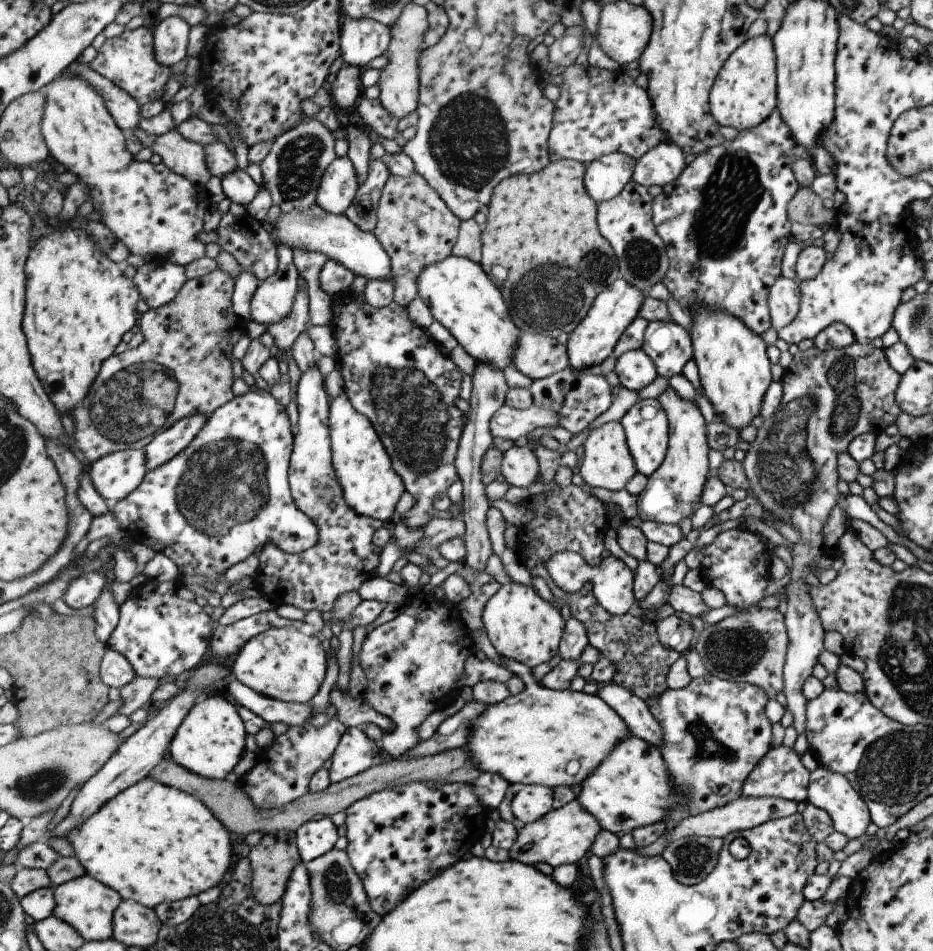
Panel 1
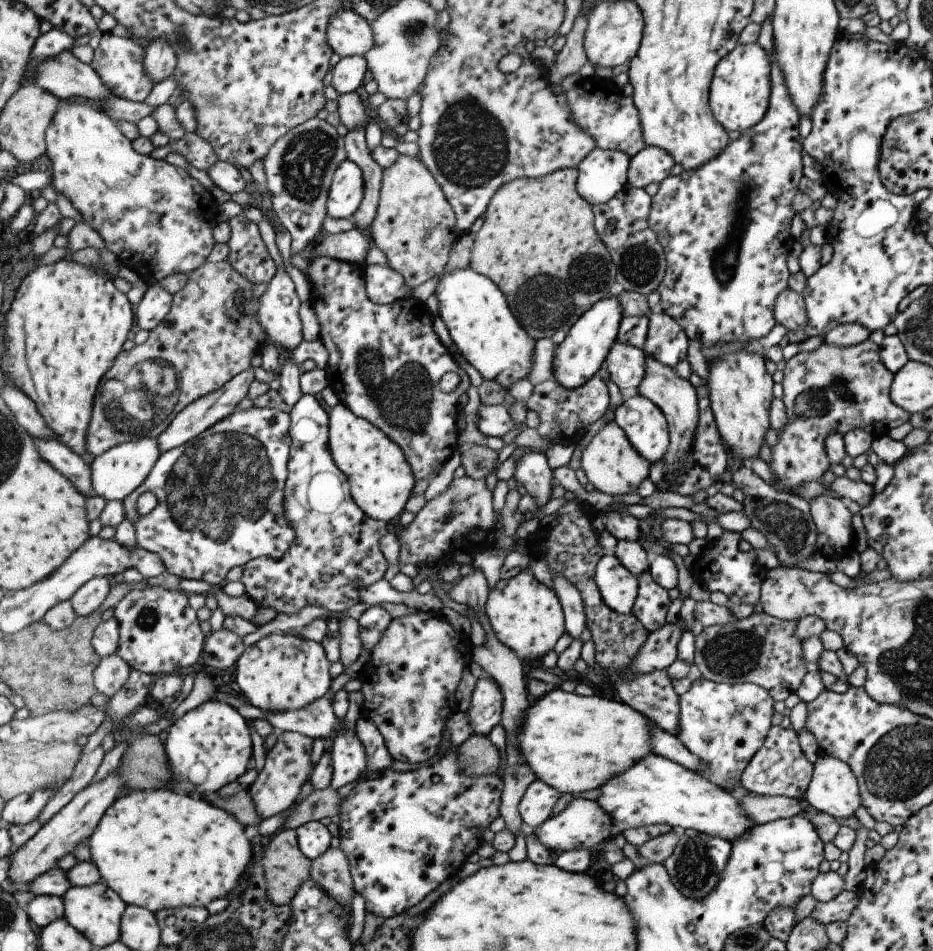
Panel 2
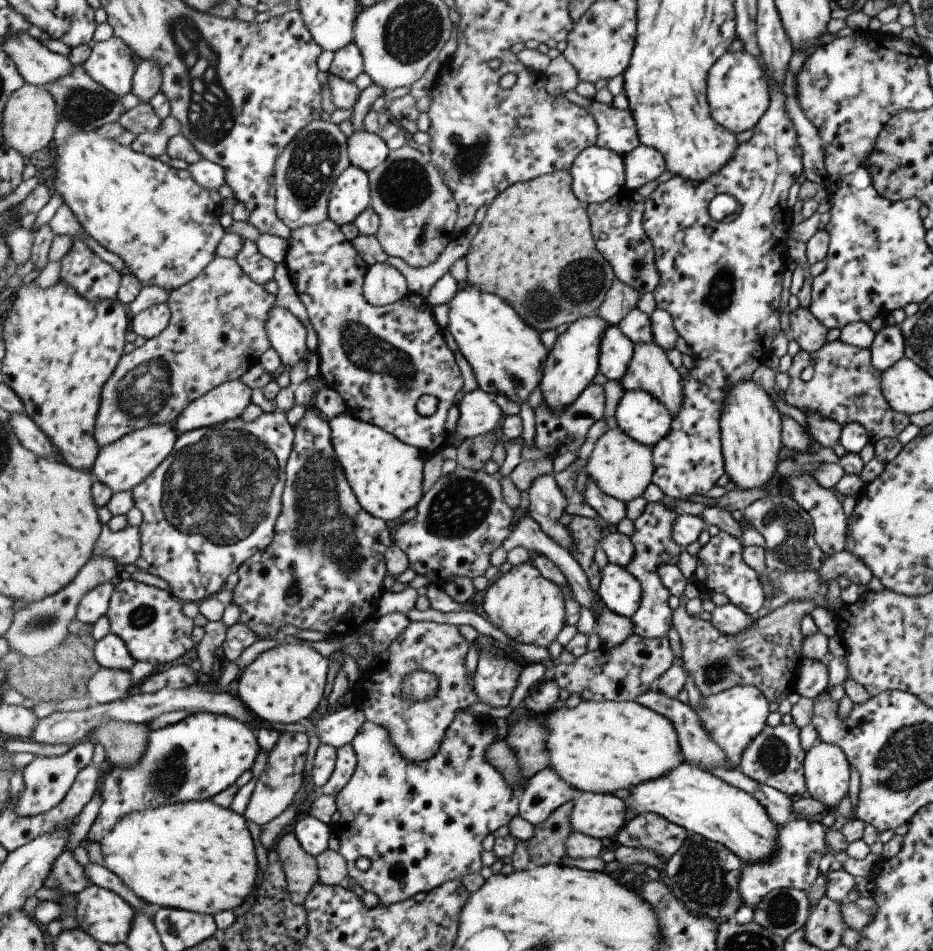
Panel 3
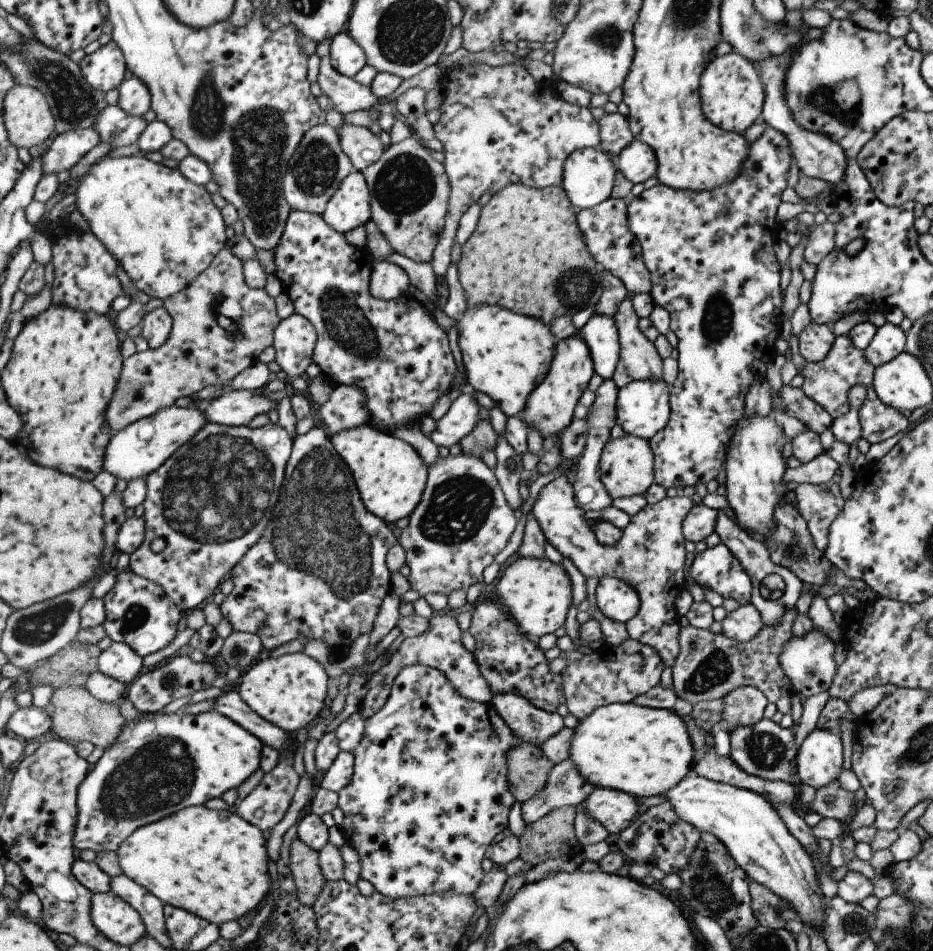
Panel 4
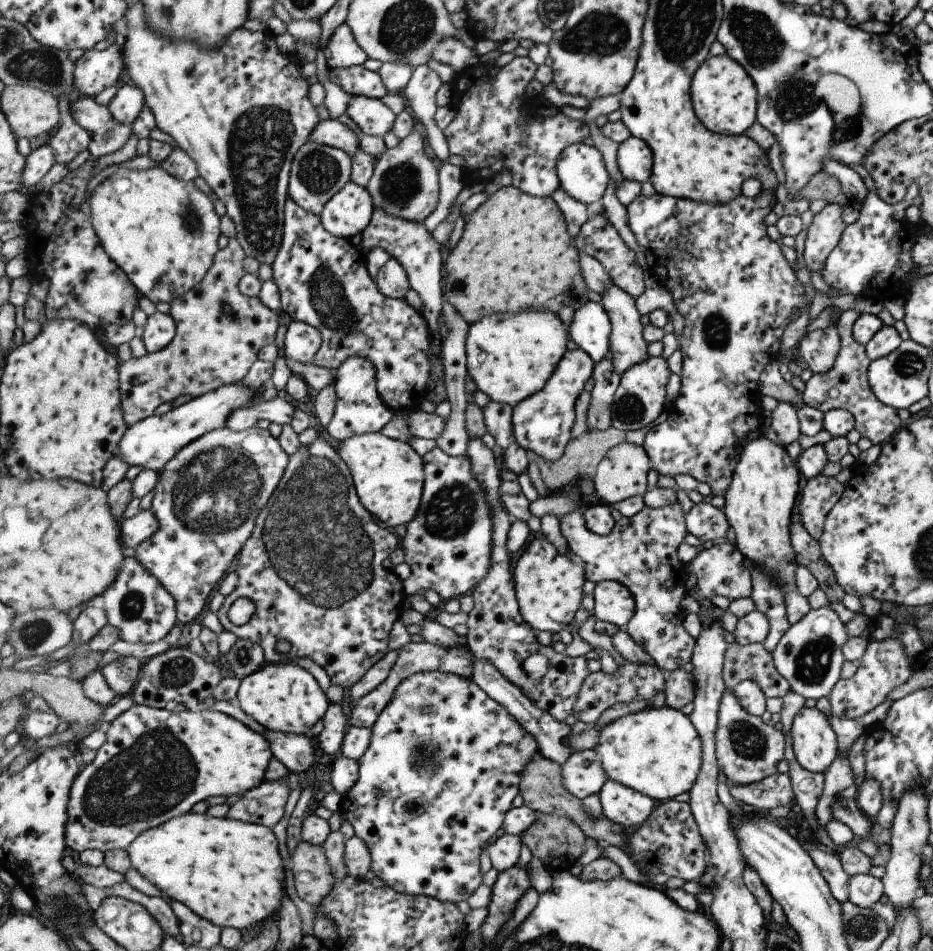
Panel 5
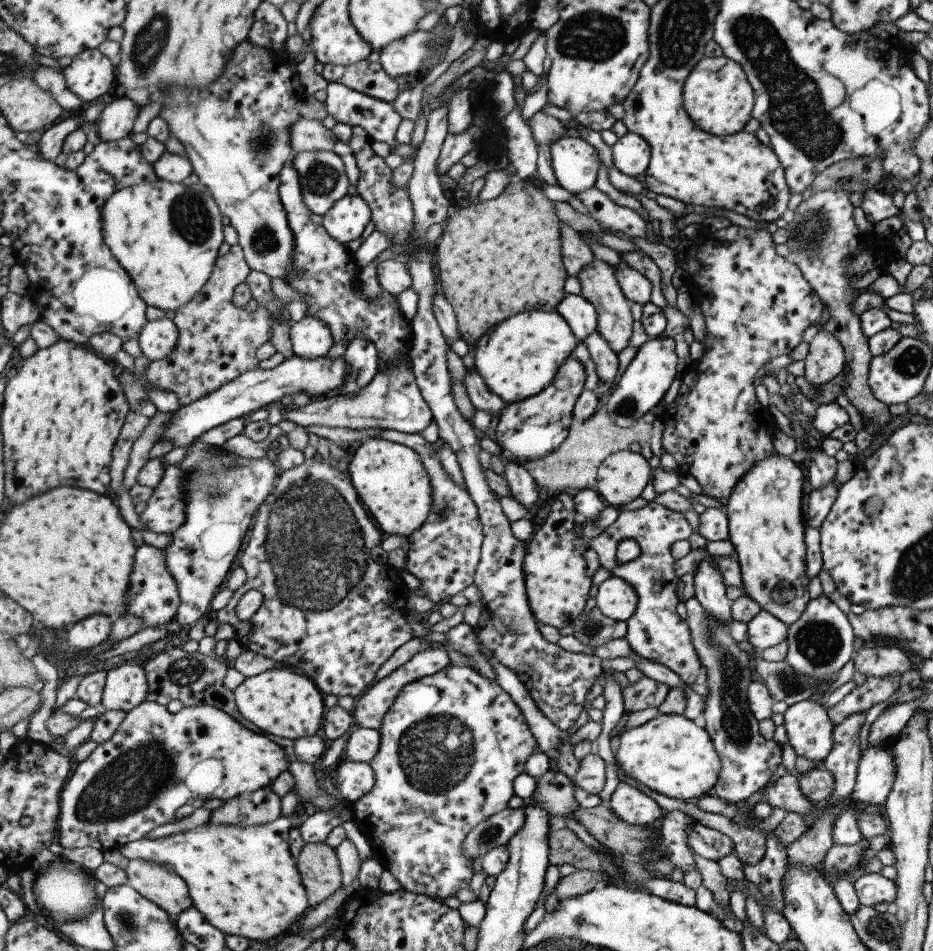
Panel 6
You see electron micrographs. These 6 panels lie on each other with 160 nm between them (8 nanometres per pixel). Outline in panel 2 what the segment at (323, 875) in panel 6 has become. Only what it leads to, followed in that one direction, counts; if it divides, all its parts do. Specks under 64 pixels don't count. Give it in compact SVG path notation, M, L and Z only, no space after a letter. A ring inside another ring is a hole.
M296 829L281 830L274 836L261 860L268 878L270 899L278 905L291 905L304 882L311 878L311 859L302 851Z

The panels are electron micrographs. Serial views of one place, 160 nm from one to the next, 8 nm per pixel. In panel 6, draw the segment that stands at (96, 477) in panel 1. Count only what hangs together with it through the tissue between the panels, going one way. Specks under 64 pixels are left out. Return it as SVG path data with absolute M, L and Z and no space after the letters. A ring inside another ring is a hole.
M294 352L293 356L286 358L278 367L251 369L214 393L208 394L205 398L191 403L187 407L182 406L177 410L170 427L165 431L164 438L173 442L173 448L192 446L202 434L210 432L216 426L225 425L230 420L247 416L259 408L268 407L269 404L281 400L287 394L306 392L317 398L325 397L334 390L341 390L348 378L347 366L345 354L337 358L329 358L325 355L312 359Z

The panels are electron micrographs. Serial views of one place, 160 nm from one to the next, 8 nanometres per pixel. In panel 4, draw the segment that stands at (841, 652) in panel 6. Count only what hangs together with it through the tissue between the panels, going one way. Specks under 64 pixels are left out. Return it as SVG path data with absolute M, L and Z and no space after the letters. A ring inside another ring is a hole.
M814 627L803 636L792 635L783 644L783 648L779 652L779 666L787 676L787 681L791 682L791 691L794 696L807 699L829 689L836 672L833 650L835 650L835 643Z

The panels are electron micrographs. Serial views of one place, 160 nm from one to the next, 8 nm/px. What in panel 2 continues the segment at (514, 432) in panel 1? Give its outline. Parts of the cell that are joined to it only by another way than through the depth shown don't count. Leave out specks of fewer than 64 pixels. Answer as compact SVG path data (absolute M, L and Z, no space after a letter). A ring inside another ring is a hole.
M481 402L478 408L477 428L485 436L505 436L509 430L517 428L508 407L500 405L486 405Z

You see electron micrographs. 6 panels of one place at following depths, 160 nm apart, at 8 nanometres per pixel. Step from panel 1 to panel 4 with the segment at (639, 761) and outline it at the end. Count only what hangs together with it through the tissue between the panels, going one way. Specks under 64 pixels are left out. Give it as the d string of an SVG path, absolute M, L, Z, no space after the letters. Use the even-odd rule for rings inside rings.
M690 772L665 794L673 812L695 826L700 834L711 834L725 846L727 853L747 879L789 902L801 923L821 928L825 898L820 882L815 880L815 868L810 855L783 826L777 811L759 794L728 786Z

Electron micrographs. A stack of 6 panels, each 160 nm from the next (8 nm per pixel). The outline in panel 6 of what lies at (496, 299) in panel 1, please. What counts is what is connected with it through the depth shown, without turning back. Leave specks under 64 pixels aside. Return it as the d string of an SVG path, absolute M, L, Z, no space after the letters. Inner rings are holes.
M533 309L525 314L516 314L506 321L500 322L497 326L490 328L475 346L475 358L477 370L483 375L487 386L508 403L521 402L536 394L542 393L558 376L559 369L562 368L577 344L581 342L574 333L572 326L566 318L557 311L544 311Z

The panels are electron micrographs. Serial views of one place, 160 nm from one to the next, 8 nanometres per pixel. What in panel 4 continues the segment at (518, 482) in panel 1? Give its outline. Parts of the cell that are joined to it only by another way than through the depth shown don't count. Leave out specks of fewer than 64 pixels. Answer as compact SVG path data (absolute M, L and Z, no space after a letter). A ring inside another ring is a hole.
M566 471L544 486L533 505L531 514L537 518L546 540L562 556L569 558L585 578L606 578L615 575L625 579L642 597L642 609L630 622L627 630L630 638L655 648L663 658L665 667L673 666L675 656L681 653L677 646L679 621L675 598L686 589L683 582L685 548L683 548L682 522L693 508L690 498L665 498L658 504L648 506L630 518L623 529L619 546L603 546L594 534L591 521L585 518L585 510L575 500L574 487L567 480Z

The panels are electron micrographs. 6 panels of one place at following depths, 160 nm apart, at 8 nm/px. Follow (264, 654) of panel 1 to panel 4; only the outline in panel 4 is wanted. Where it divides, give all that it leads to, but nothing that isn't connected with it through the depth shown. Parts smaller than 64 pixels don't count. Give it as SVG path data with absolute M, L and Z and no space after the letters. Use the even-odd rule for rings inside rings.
M303 652L258 661L241 675L243 701L265 720L294 735L319 716L327 698L329 676L325 668Z

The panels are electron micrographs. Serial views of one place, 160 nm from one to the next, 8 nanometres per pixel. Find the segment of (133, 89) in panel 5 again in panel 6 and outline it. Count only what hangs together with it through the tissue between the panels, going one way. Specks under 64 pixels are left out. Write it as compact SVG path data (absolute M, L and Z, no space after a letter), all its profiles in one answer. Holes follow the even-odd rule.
M115 95L115 99L104 107L97 118L102 141L120 141L131 136L140 109L131 98Z

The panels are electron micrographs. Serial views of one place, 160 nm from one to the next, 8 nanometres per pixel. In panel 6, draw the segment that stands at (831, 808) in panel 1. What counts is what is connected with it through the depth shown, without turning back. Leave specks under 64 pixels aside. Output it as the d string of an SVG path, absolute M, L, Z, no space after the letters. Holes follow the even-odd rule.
M805 699L789 705L783 712L783 726L788 744L796 756L821 761L832 747L834 725L826 707Z

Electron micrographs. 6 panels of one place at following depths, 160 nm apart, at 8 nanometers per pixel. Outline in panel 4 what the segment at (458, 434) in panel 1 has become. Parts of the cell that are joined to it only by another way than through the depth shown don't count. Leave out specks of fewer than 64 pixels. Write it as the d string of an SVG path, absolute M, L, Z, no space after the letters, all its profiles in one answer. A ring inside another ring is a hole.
M292 210L290 218L286 223L285 234L283 234L282 242L274 251L274 264L276 265L275 273L279 276L285 293L292 301L295 312L305 316L317 330L318 342L314 351L313 361L320 367L323 377L334 383L334 385L359 386L359 390L365 394L365 402L367 402L367 410L371 414L371 427L375 427L381 431L395 434L399 428L407 428L407 426L417 425L423 417L430 416L429 412L438 398L447 395L455 386L455 376L457 376L457 362L453 358L453 352L449 348L449 336L447 331L443 330L437 322L435 322L433 311L426 306L425 303L419 302L412 294L397 300L379 300L370 292L370 281L372 271L374 270L374 260L369 250L364 247L357 248L347 242L344 234L335 230L334 227L327 224L323 215L311 214L306 211Z

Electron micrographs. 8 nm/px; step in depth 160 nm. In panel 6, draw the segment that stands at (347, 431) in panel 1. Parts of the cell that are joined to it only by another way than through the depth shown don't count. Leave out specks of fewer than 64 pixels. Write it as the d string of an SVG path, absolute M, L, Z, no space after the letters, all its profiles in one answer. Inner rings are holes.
M369 437L357 448L347 469L361 501L386 534L398 534L407 540L419 530L434 506L434 487L422 455L404 443L381 437Z

